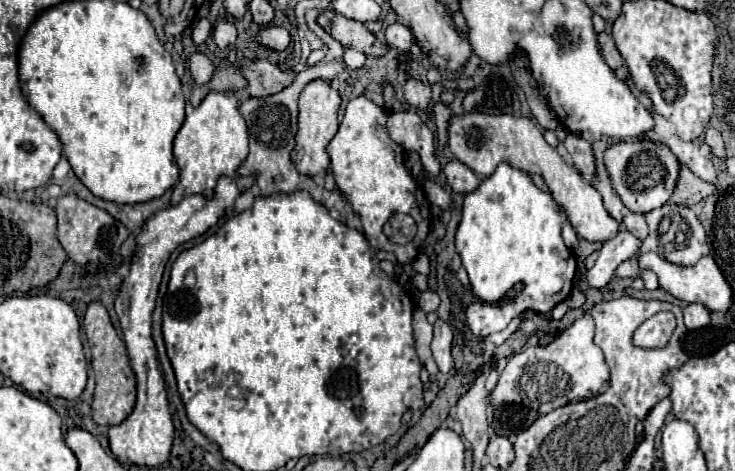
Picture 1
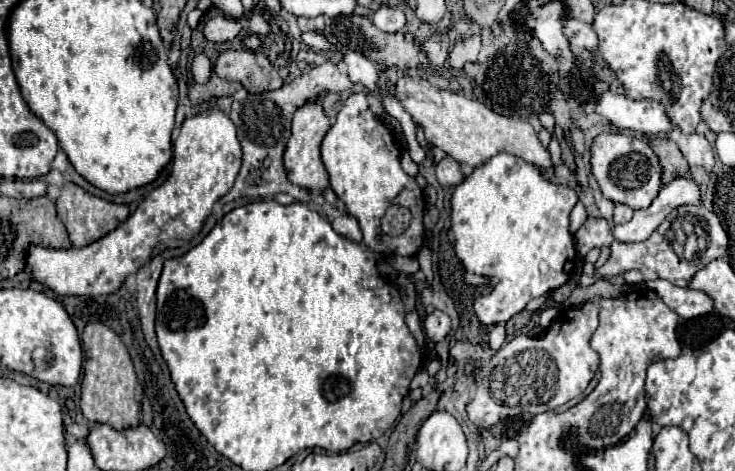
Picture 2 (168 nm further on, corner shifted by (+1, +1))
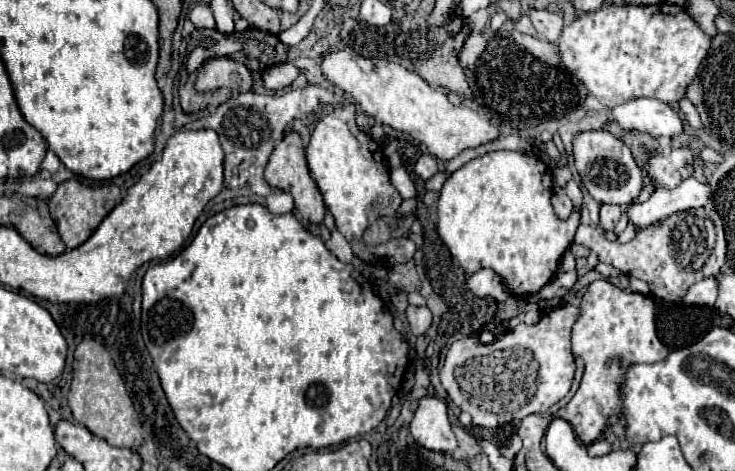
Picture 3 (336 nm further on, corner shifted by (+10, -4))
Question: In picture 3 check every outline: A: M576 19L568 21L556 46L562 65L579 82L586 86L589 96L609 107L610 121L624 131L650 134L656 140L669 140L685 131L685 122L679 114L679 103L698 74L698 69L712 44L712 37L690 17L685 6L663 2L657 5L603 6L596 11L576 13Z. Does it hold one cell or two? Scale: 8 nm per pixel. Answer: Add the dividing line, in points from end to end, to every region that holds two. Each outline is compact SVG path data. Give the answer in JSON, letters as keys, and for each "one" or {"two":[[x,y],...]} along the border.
{"A":{"two":[[677,109],[658,98],[641,96],[621,102],[610,110]]}}

